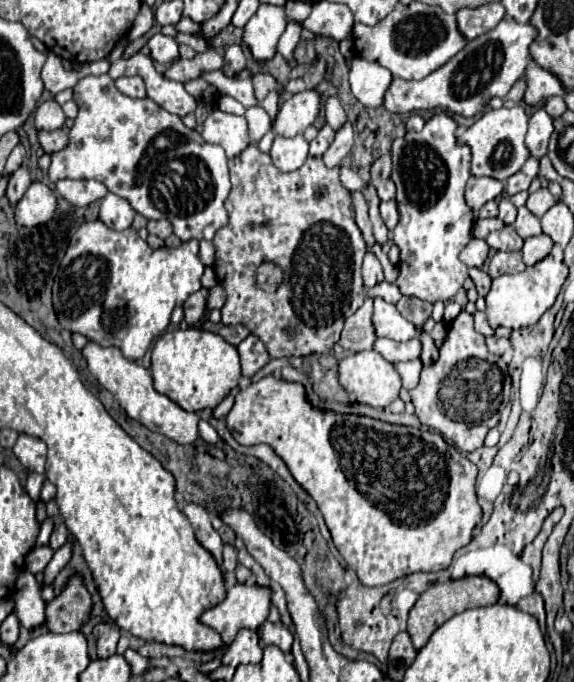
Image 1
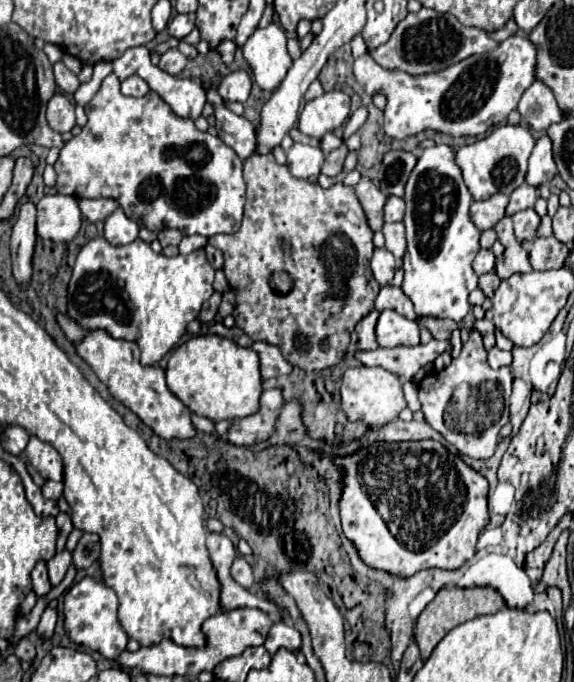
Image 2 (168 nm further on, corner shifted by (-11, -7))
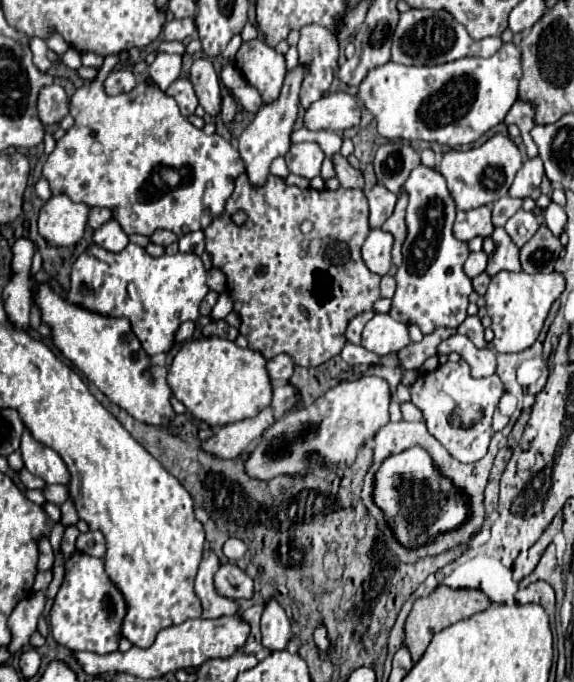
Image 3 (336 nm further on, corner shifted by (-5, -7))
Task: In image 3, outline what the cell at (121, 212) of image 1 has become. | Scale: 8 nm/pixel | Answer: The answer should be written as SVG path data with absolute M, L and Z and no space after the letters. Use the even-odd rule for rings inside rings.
M110 219L106 225L102 225L100 229L94 231L94 243L106 251L118 253L128 245L128 235L122 231L122 227L116 219Z

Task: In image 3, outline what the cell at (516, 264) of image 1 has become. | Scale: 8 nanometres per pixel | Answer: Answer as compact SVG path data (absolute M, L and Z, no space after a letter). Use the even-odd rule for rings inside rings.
M496 227L492 233L496 251L488 259L486 273L492 277L498 271L520 271L520 261L518 261L518 247L512 243L508 233L502 227Z

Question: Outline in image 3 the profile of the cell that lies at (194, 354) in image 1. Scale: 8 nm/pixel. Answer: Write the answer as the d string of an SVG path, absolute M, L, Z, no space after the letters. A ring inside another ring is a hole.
M202 337L182 343L168 371L168 385L188 411L210 427L224 427L254 417L266 409L272 399L264 355L260 351L240 349L234 341L222 337Z

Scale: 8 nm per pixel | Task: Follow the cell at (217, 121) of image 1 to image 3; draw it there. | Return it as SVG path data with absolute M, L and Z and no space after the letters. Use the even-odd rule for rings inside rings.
M196 59L192 63L190 69L190 81L194 85L194 91L198 95L200 105L204 107L206 113L216 115L220 111L220 81L218 81L218 73L214 71L214 65L210 63L210 59Z

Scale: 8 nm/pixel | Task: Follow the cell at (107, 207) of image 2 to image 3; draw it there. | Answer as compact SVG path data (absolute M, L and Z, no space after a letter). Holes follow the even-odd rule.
M92 207L90 209L90 217L88 217L88 225L92 229L98 229L102 227L104 223L108 223L112 219L112 211L110 209L98 209L98 207Z

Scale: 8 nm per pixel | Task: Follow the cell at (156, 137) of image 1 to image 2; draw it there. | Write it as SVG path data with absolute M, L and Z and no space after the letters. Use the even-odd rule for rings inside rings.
M114 73L102 81L98 93L84 109L88 123L82 127L80 135L72 137L60 149L60 157L54 165L58 173L58 193L90 199L112 197L120 203L128 217L136 219L154 233L174 227L180 229L182 235L196 233L210 239L218 233L236 233L240 229L246 191L242 161L218 137L198 131L192 119L178 117L154 91L138 99L124 97L120 93L120 81Z

